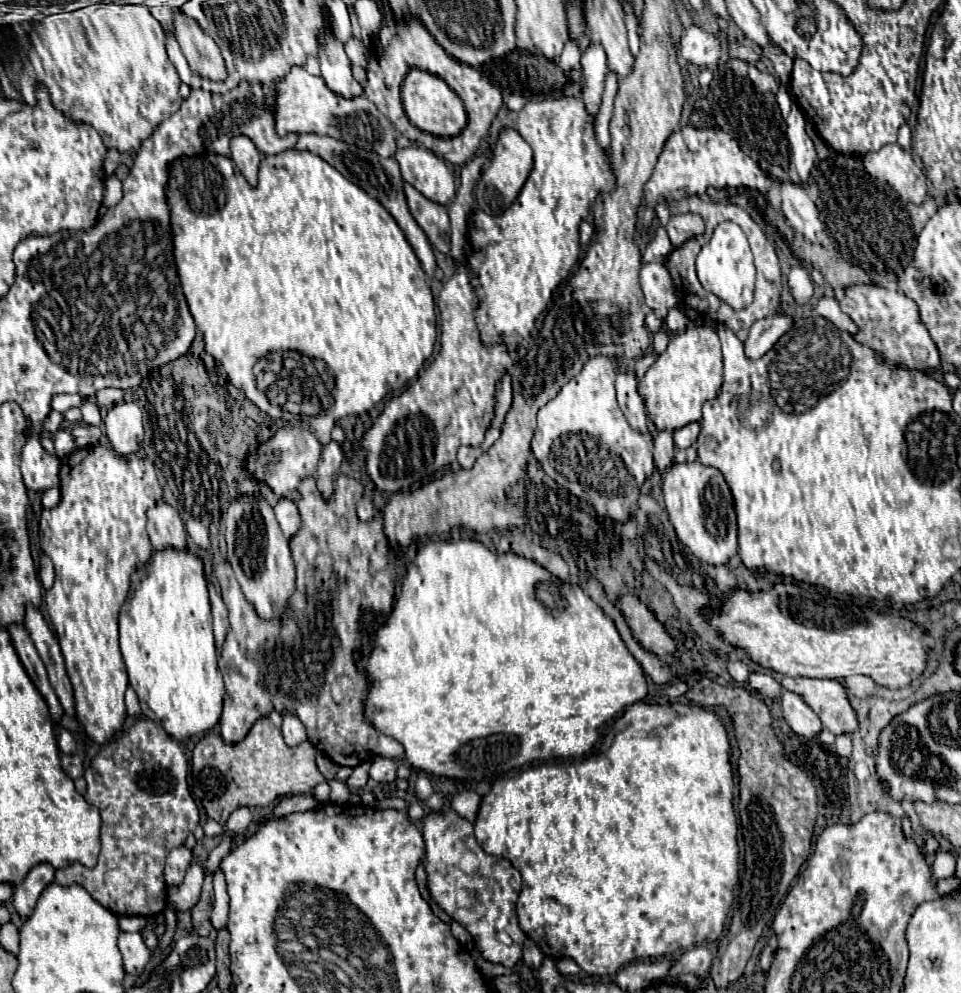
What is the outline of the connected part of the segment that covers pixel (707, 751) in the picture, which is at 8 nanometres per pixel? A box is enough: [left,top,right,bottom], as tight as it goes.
[474,703,738,977]

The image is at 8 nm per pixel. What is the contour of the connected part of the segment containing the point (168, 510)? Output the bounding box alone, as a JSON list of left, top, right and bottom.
[146,501,186,549]

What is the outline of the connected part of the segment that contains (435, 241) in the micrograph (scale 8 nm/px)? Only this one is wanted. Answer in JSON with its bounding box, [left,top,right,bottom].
[404,185,450,253]

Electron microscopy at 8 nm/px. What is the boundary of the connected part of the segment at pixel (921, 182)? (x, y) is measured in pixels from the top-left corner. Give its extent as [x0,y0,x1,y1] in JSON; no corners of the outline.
[864,143,926,205]

